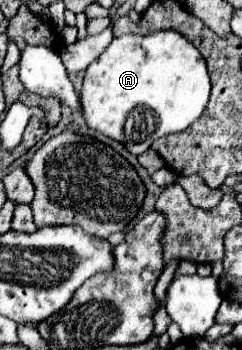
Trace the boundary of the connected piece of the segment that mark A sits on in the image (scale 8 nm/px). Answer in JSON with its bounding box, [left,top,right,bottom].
[81,31,211,155]

